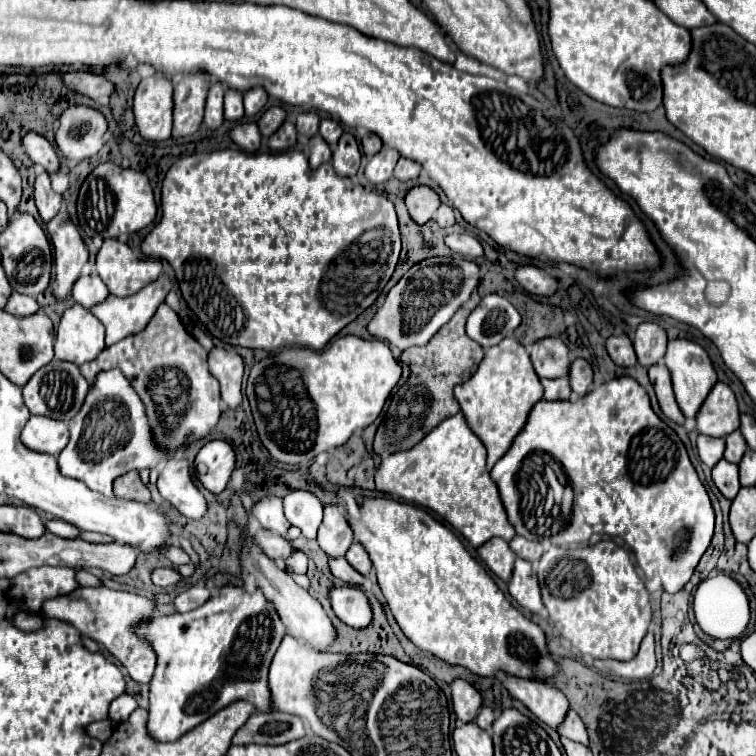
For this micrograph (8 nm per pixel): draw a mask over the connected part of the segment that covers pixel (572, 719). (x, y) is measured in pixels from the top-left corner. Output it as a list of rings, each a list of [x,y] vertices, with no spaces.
[[[569,710],[563,726],[559,728],[559,734],[561,736],[567,736],[569,740],[575,740],[583,746],[589,746],[589,734],[587,734],[587,728],[583,724],[583,720],[579,718],[579,714],[575,710]]]

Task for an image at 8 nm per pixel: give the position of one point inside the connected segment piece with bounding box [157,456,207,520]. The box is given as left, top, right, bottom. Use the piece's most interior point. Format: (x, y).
(175, 483)

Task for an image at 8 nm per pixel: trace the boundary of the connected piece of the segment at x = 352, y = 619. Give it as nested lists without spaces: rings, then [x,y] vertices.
[[[355,586],[331,588],[331,604],[333,604],[333,612],[337,614],[337,618],[345,622],[347,626],[359,630],[371,624],[373,612],[363,590]]]

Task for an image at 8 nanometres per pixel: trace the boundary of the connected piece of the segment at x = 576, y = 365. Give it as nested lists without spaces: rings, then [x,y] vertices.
[[[575,358],[571,362],[571,366],[569,366],[569,374],[567,376],[569,376],[569,382],[571,382],[571,390],[575,394],[579,394],[579,396],[587,394],[587,388],[593,382],[593,370],[591,370],[587,360]]]

